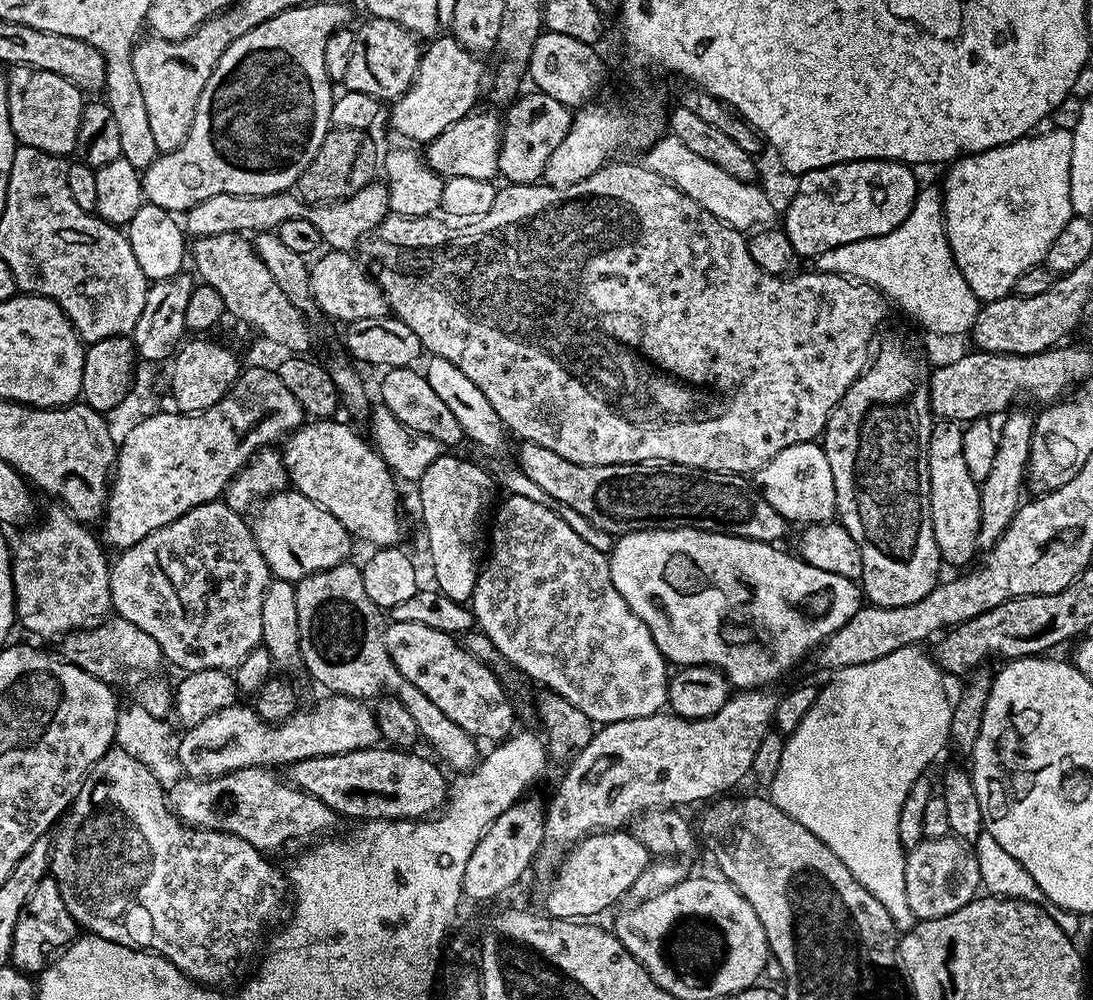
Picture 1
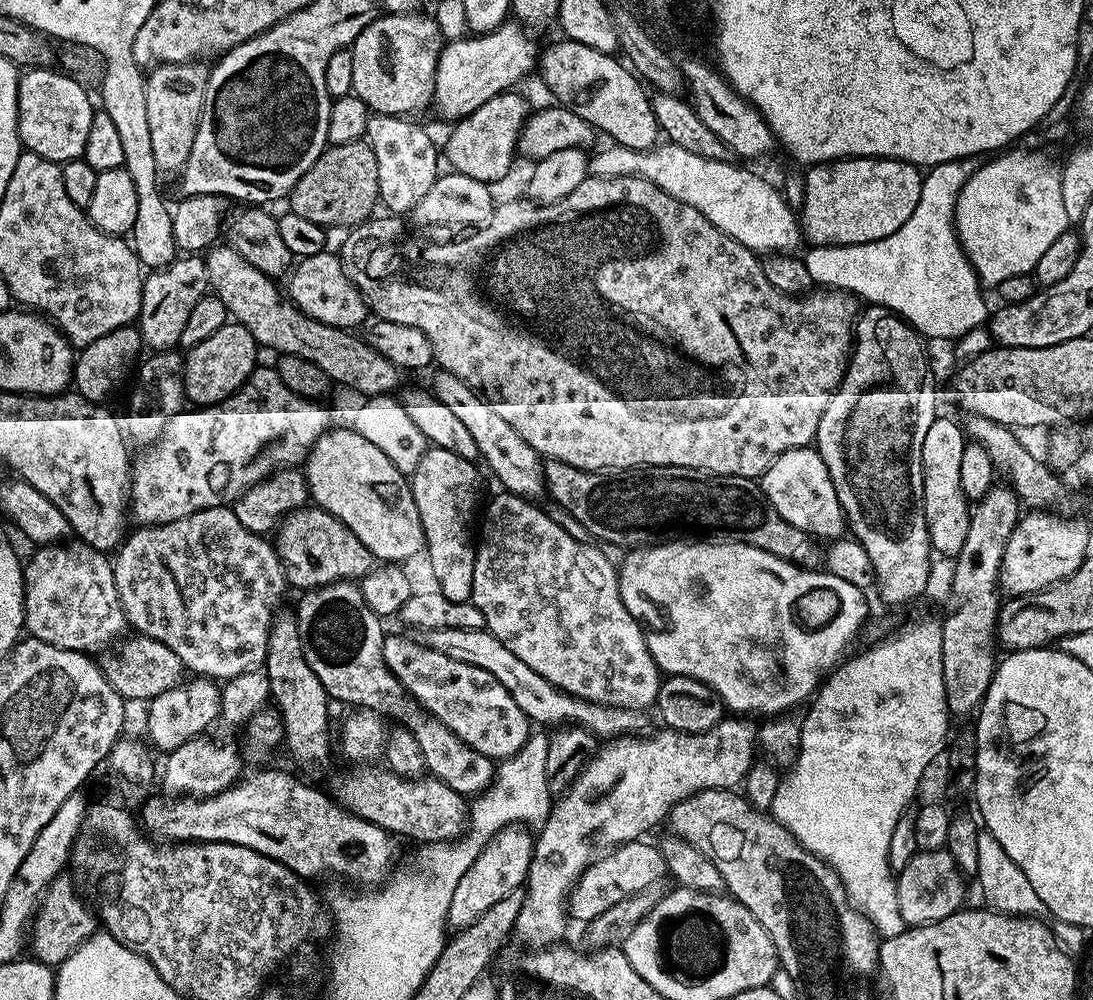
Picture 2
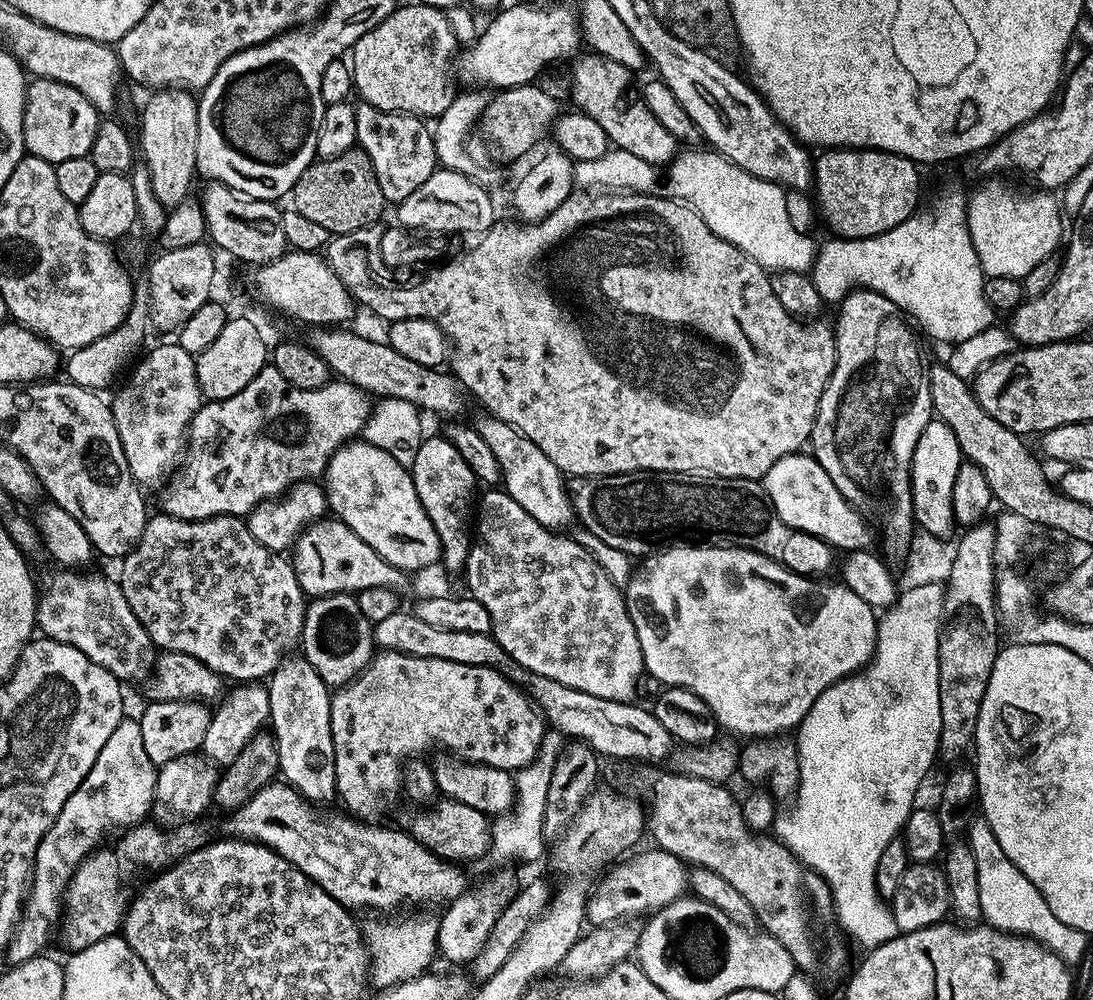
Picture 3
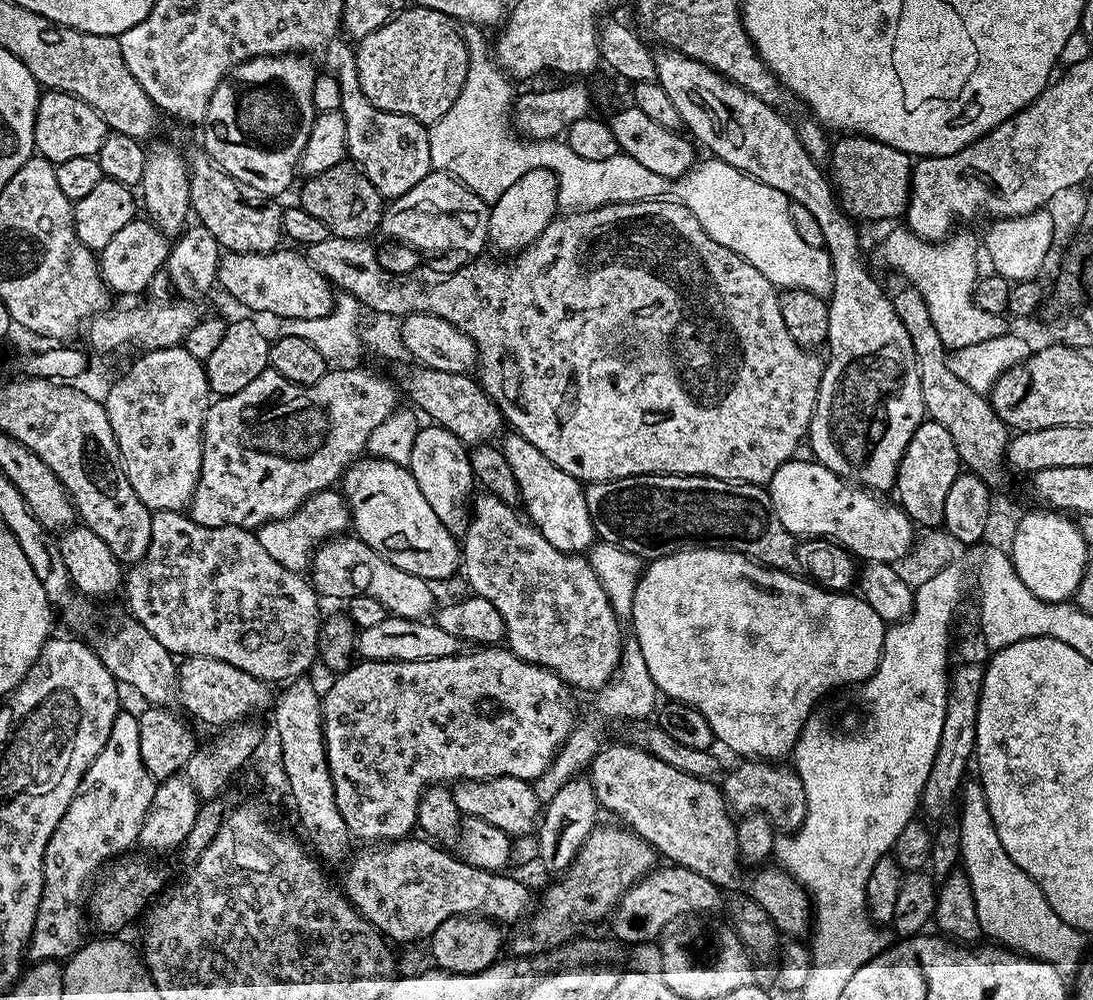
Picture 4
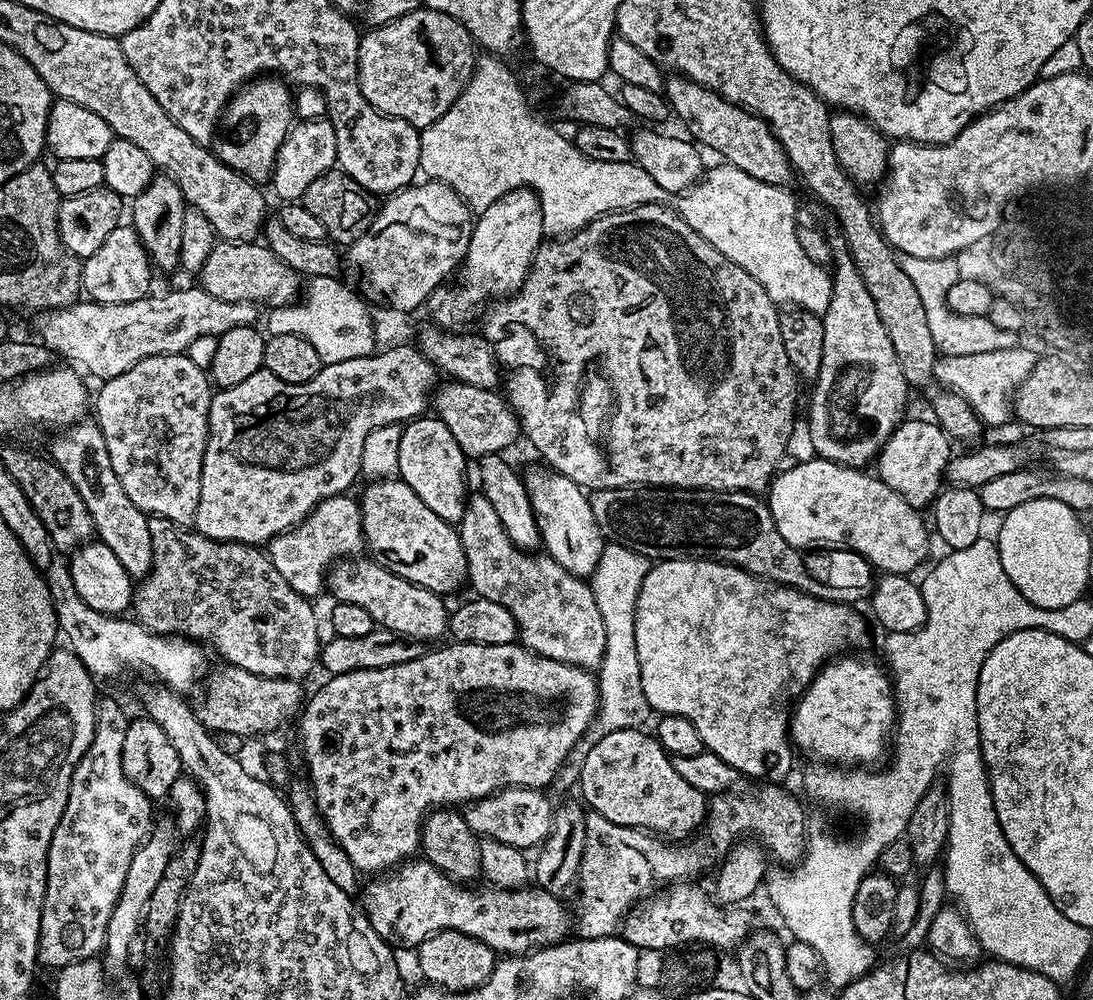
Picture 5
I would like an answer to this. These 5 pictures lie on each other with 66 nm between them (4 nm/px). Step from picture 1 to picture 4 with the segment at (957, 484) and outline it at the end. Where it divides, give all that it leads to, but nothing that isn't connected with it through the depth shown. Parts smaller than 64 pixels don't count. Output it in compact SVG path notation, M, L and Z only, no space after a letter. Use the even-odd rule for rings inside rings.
M925 419L918 426L918 430L914 430L914 438L910 438L902 454L894 485L895 495L900 495L899 507L912 519L913 525L921 529L939 529L943 525L946 493L950 491L950 486L954 486L954 478L961 471L958 450L954 450L954 438L950 438L950 433L944 427L938 426L938 422Z

